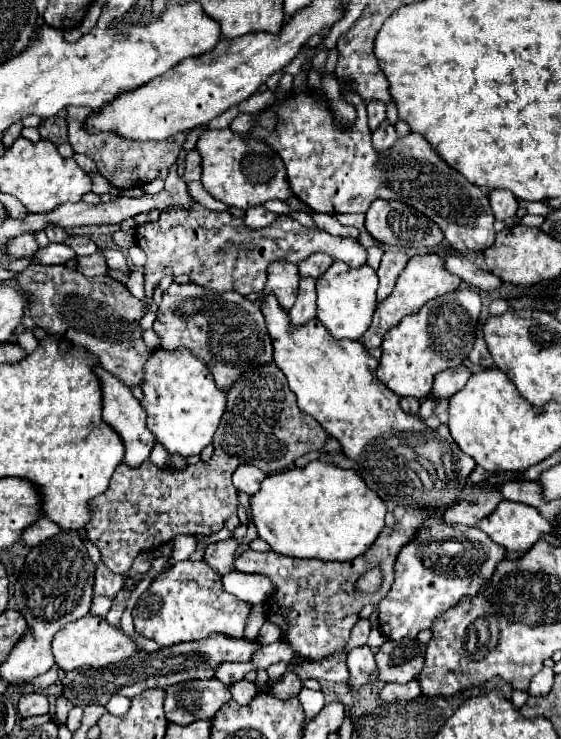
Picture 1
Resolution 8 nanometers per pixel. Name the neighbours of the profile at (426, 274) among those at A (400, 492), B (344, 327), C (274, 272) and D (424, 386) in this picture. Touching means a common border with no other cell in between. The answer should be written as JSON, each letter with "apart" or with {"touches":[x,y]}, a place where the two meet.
{"A":{"touches":[364,346]},"B":{"touches":[370,323]},"C":"apart","D":{"touches":[414,313]}}

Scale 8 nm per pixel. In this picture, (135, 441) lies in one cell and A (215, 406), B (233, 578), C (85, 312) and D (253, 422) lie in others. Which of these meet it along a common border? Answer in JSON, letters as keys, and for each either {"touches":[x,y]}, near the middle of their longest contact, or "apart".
{"A":{"touches":[146,420]},"B":"apart","C":{"touches":[115,376]},"D":{"touches":[135,466]}}

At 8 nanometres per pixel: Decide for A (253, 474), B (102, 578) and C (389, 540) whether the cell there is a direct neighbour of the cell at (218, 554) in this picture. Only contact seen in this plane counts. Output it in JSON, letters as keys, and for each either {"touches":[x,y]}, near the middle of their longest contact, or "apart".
{"A":"apart","B":"apart","C":{"touches":[234,561]}}

